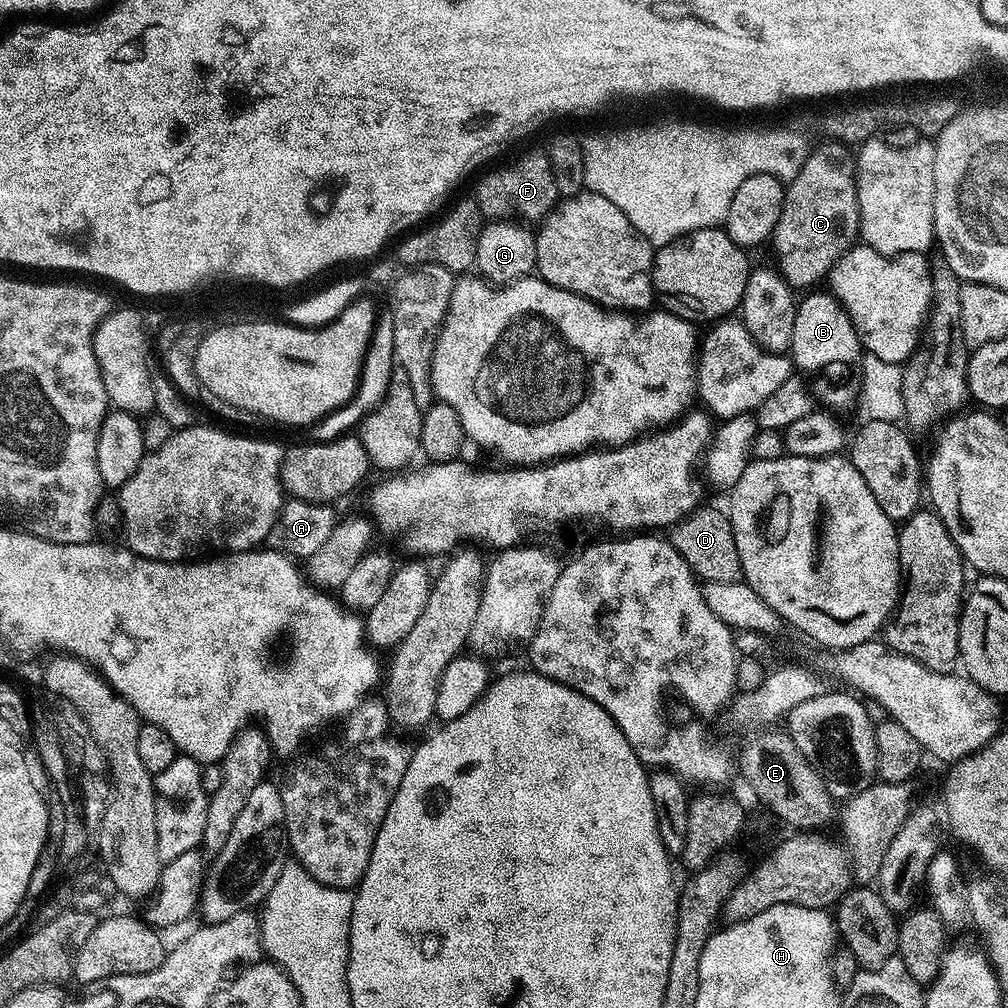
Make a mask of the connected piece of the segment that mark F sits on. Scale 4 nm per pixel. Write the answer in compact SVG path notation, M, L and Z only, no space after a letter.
M547 151L528 152L525 156L518 157L513 164L506 165L505 168L494 169L489 176L484 176L477 182L474 199L476 205L480 207L481 217L489 221L509 218L519 218L524 222L543 221L558 203Z

